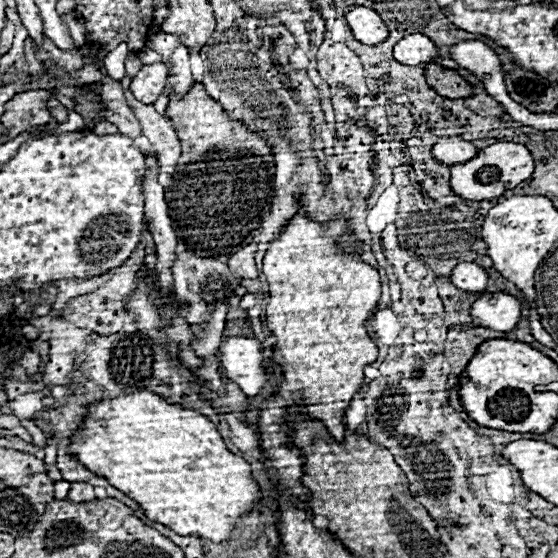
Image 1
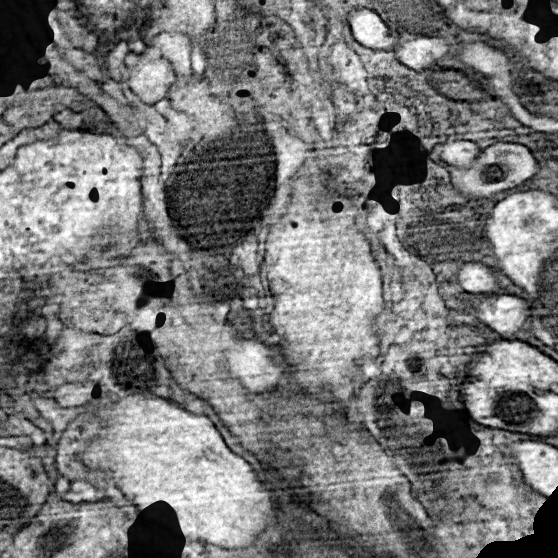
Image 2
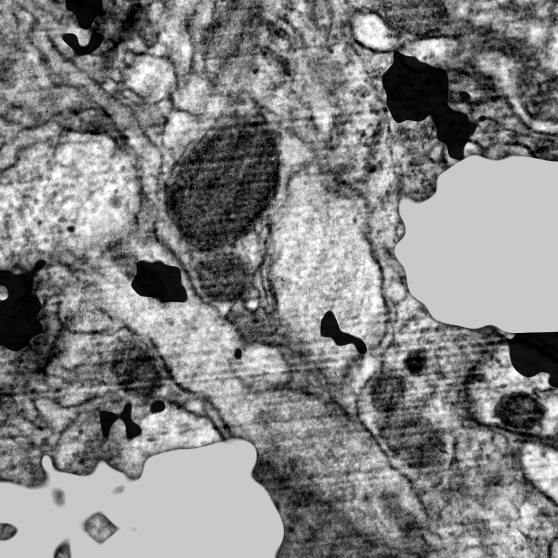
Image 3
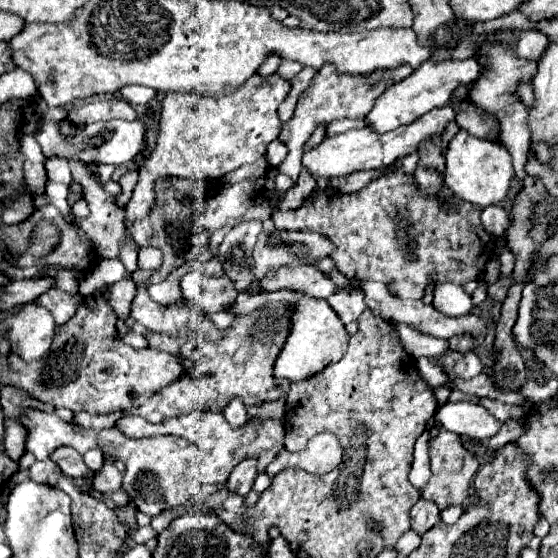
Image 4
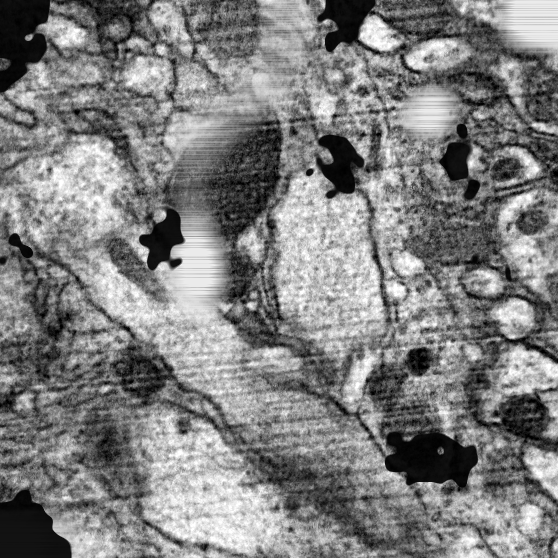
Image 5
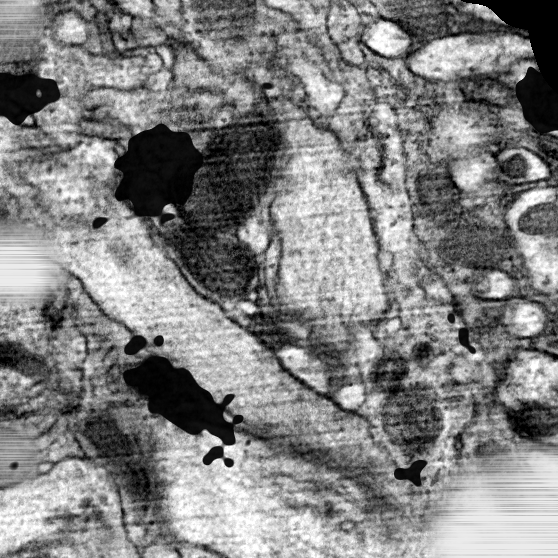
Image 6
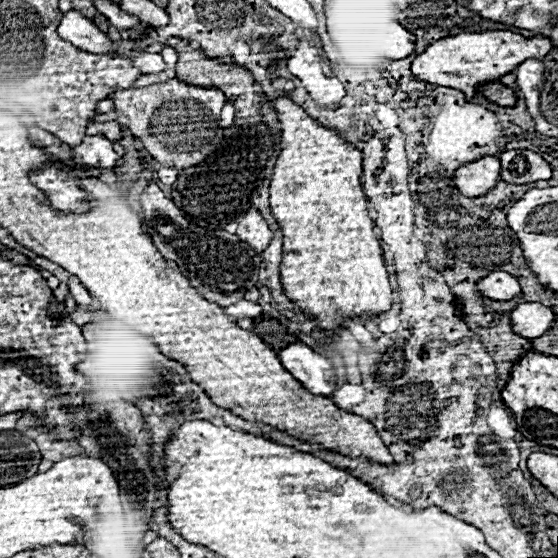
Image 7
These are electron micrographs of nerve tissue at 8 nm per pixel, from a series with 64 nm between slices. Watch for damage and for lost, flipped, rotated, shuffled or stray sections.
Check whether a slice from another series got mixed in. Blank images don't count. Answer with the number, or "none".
4

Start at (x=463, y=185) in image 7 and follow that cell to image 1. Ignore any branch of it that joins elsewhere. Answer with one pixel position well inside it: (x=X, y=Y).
(x=449, y=151)

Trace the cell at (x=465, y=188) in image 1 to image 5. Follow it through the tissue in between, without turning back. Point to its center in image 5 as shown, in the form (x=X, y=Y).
(x=514, y=165)

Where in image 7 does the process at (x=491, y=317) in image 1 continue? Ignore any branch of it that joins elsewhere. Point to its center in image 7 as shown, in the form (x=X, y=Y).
(x=529, y=320)

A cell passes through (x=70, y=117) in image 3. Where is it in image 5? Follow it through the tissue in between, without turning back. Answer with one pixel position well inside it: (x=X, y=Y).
(x=77, y=124)

